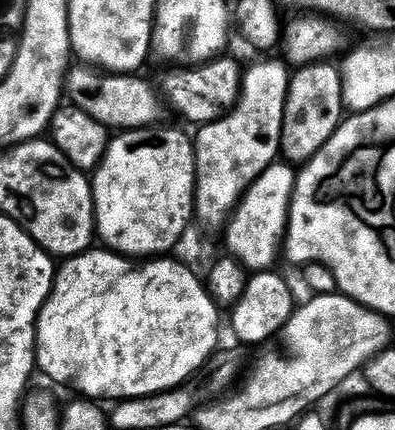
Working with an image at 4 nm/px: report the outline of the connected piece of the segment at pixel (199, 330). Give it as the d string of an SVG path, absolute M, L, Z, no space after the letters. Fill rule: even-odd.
M90 249L81 255L75 255L64 260L65 264L57 267L57 278L53 281L53 288L49 294L49 299L43 305L43 309L37 318L37 366L36 370L41 371L53 383L62 383L65 387L77 391L78 396L89 401L102 401L101 399L113 399L120 401L123 399L138 399L148 395L158 395L164 391L170 391L180 387L192 380L197 370L208 364L218 350L217 338L220 337L221 315L216 303L209 295L209 288L192 271L193 267L178 262L173 257L153 257L148 261L134 261L124 255L118 255L115 251L108 249Z

